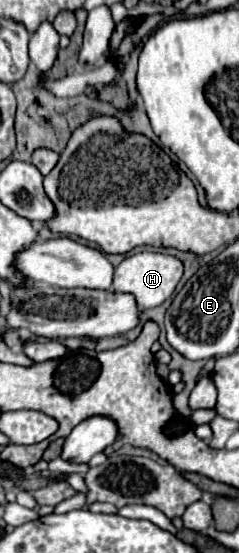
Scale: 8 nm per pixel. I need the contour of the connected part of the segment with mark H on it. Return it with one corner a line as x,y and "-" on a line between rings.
137,252
137,254
125,258
115,268
111,290
133,294
135,302
137,302
137,308
147,310
147,308
161,306
173,294
181,276
183,276
183,264
177,258
167,256
167,254
157,254
157,252

